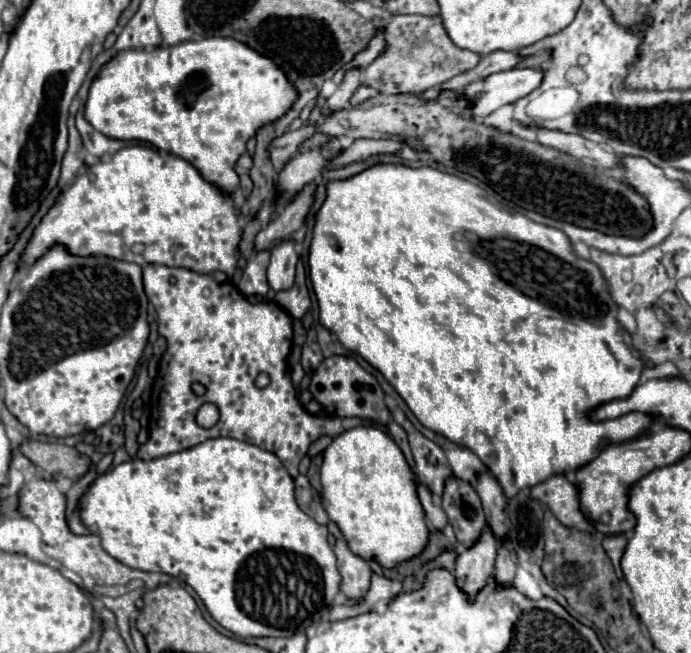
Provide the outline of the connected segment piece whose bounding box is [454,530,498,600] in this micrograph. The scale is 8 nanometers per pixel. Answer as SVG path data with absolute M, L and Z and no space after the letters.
M486 530L476 546L464 550L456 560L456 584L458 588L474 600L476 594L490 582L494 572L494 558L496 558L496 538L490 530Z

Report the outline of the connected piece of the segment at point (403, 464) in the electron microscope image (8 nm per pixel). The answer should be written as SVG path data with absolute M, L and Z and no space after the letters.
M356 426L336 436L324 450L320 482L328 518L336 522L356 556L376 560L382 568L396 568L426 548L430 530L416 492L416 476L384 430Z

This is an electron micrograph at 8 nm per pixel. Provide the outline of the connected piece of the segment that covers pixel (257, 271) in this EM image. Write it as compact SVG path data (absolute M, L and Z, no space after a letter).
M260 250L254 254L254 258L248 262L248 266L244 268L244 276L238 282L238 288L244 296L250 294L260 294L266 296L268 292L268 280L266 280L266 268L270 262L270 252L268 250Z

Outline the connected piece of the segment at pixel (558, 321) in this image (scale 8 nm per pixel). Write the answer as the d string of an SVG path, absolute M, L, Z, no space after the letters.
M378 164L350 180L338 180L328 184L328 198L316 216L314 238L312 238L312 256L308 258L312 266L312 288L320 304L320 322L328 330L336 332L338 340L350 352L362 354L362 358L380 370L384 378L396 388L404 398L414 416L432 432L440 432L448 440L472 448L480 460L496 474L504 494L512 498L518 490L526 486L536 486L556 474L566 474L578 470L598 456L598 452L610 444L628 442L650 432L654 418L642 412L630 412L616 420L592 422L588 416L602 406L604 402L616 398L628 398L636 388L646 360L636 358L624 342L626 330L618 322L618 304L612 302L608 284L600 268L574 254L572 242L564 232L538 224L524 214L508 212L494 196L490 196L480 186L440 172L436 168L406 168L394 164Z

